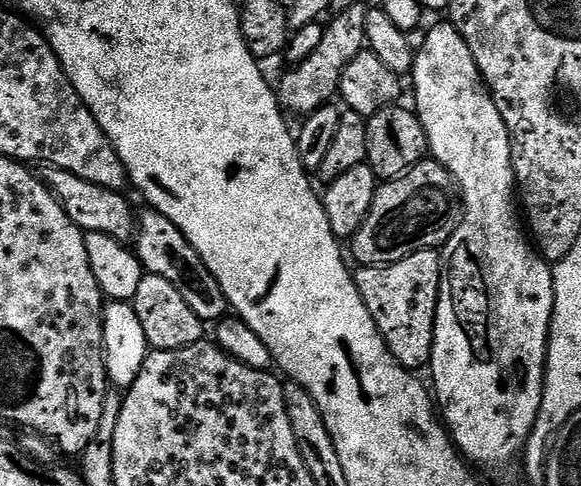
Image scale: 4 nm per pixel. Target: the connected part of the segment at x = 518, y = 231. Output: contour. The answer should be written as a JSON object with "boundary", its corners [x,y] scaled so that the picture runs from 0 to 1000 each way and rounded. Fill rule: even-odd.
{"boundary":[[[762,45],[735,58],[731,95],[714,107],[713,156],[711,228],[725,259],[731,259],[740,319],[773,350],[793,397],[790,463],[759,512],[762,570],[738,751],[740,788],[759,862],[792,932],[812,957],[859,963],[905,924],[931,844],[941,700],[948,693],[948,648],[955,644],[952,551],[917,508],[897,459],[880,331],[880,280],[845,208],[821,128],[814,128],[814,111],[807,111],[807,95],[800,95],[800,78],[793,78],[778,49]]]}

